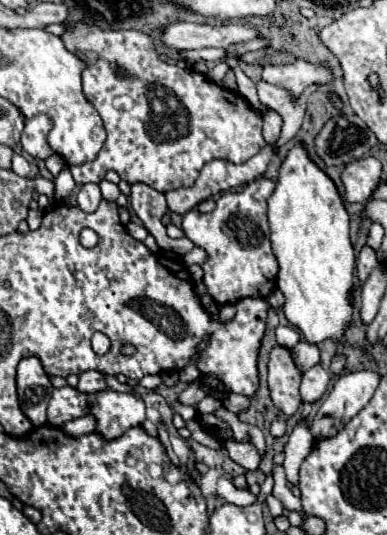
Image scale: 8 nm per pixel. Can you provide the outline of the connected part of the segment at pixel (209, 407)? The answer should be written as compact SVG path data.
M206 395L199 405L197 405L197 409L201 411L202 414L213 414L220 406L221 403L218 403L215 397L211 395Z

